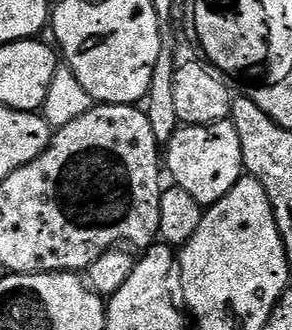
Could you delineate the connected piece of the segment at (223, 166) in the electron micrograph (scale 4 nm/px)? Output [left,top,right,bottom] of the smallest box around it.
[163,121,243,208]

